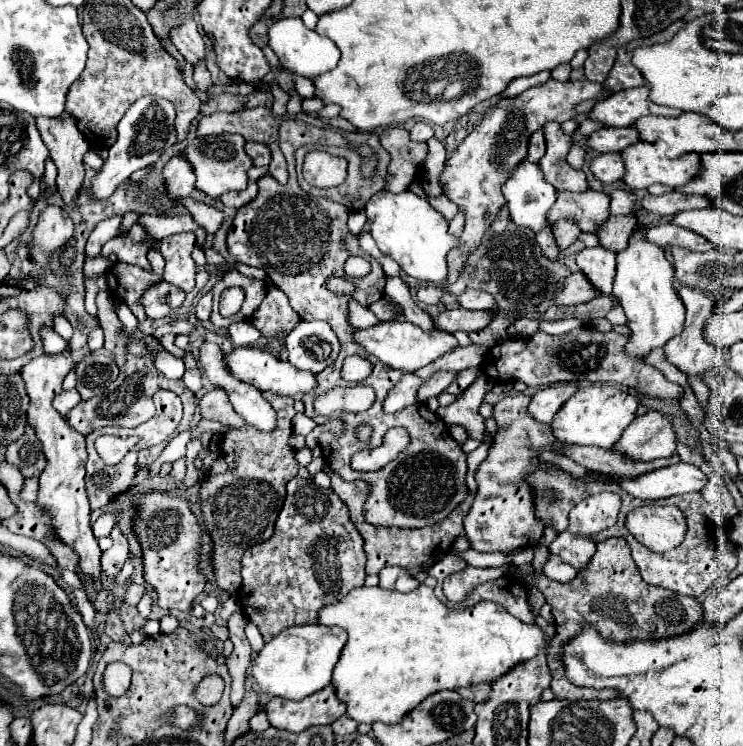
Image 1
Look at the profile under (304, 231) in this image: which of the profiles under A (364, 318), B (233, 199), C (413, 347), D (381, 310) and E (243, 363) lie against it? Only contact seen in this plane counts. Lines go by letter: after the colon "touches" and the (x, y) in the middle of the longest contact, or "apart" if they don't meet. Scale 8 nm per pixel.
A: touches (348, 315)
B: touches (253, 198)
C: touches (357, 342)
D: touches (375, 301)
E: touches (314, 387)

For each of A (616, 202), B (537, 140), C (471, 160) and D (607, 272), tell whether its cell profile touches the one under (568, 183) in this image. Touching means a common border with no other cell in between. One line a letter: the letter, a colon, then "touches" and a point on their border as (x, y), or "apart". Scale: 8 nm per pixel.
A: apart
B: touches (545, 145)
C: touches (551, 121)
D: apart

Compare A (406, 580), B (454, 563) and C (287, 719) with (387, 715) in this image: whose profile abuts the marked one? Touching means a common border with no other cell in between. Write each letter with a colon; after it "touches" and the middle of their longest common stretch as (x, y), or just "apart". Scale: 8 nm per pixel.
A: touches (398, 591)
B: touches (440, 599)
C: touches (337, 697)

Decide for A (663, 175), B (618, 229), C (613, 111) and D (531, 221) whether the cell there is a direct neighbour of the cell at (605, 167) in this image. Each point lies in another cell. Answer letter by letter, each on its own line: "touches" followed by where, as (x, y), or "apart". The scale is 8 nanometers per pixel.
A: touches (623, 165)
B: apart
C: apart
D: apart

